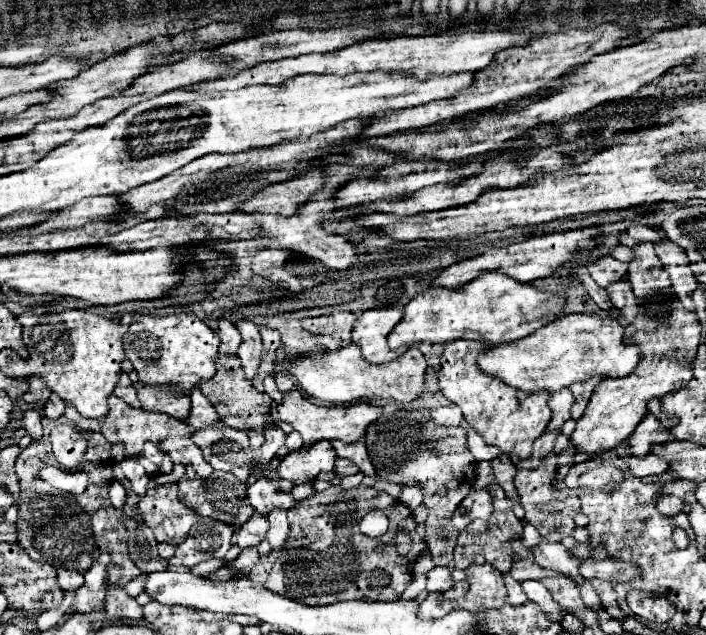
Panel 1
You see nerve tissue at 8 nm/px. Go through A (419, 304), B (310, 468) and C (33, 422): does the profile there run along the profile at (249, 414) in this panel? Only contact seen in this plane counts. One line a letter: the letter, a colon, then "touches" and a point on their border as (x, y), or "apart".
A: apart
B: apart
C: apart

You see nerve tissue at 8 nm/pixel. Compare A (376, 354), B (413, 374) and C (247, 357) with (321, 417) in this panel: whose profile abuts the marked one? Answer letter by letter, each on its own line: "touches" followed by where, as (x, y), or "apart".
A: apart
B: touches (350, 403)
C: apart

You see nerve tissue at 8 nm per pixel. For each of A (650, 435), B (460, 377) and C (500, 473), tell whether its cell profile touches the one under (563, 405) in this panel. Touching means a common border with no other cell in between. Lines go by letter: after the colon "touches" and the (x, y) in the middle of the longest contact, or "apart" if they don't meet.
A: apart
B: touches (549, 411)
C: apart

